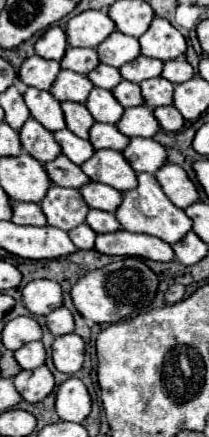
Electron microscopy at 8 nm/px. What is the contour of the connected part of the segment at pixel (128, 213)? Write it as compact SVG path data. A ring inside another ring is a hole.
M138 173L138 181L140 185L132 191L124 193L124 201L116 211L116 217L122 225L122 229L130 231L130 233L146 233L152 237L158 237L170 245L178 243L188 231L192 231L192 219L178 207L174 207L174 203L164 195L158 179L150 173Z

